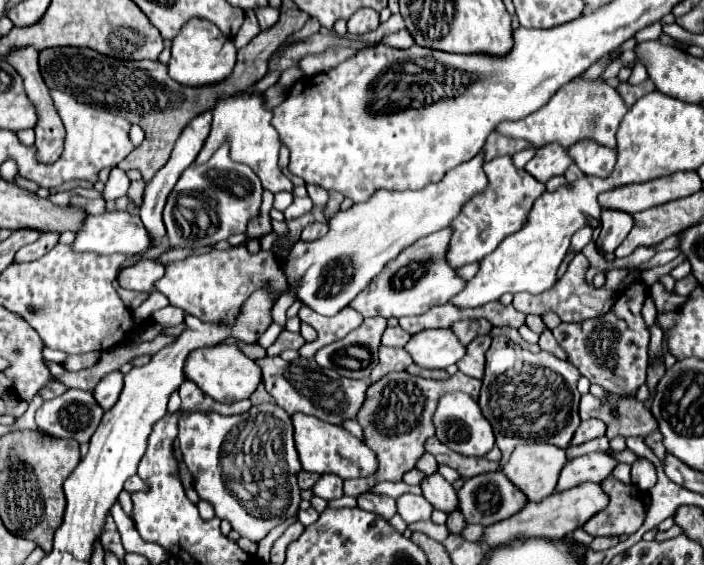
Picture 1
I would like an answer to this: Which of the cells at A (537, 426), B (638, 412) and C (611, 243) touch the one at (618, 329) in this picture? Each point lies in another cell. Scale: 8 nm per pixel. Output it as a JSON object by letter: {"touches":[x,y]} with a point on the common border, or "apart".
{"A":{"touches":[573,365]},"B":{"touches":[619,395]},"C":"apart"}

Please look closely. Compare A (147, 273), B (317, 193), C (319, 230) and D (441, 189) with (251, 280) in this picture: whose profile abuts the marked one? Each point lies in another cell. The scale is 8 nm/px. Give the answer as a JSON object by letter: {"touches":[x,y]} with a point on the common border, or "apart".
{"A":{"touches":[161,277]},"B":"apart","C":"apart","D":{"touches":[284,274]}}

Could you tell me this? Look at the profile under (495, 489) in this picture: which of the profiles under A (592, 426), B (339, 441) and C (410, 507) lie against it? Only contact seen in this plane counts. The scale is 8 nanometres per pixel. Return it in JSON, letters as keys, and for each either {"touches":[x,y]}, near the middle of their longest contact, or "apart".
{"A":"apart","B":"apart","C":"apart"}

